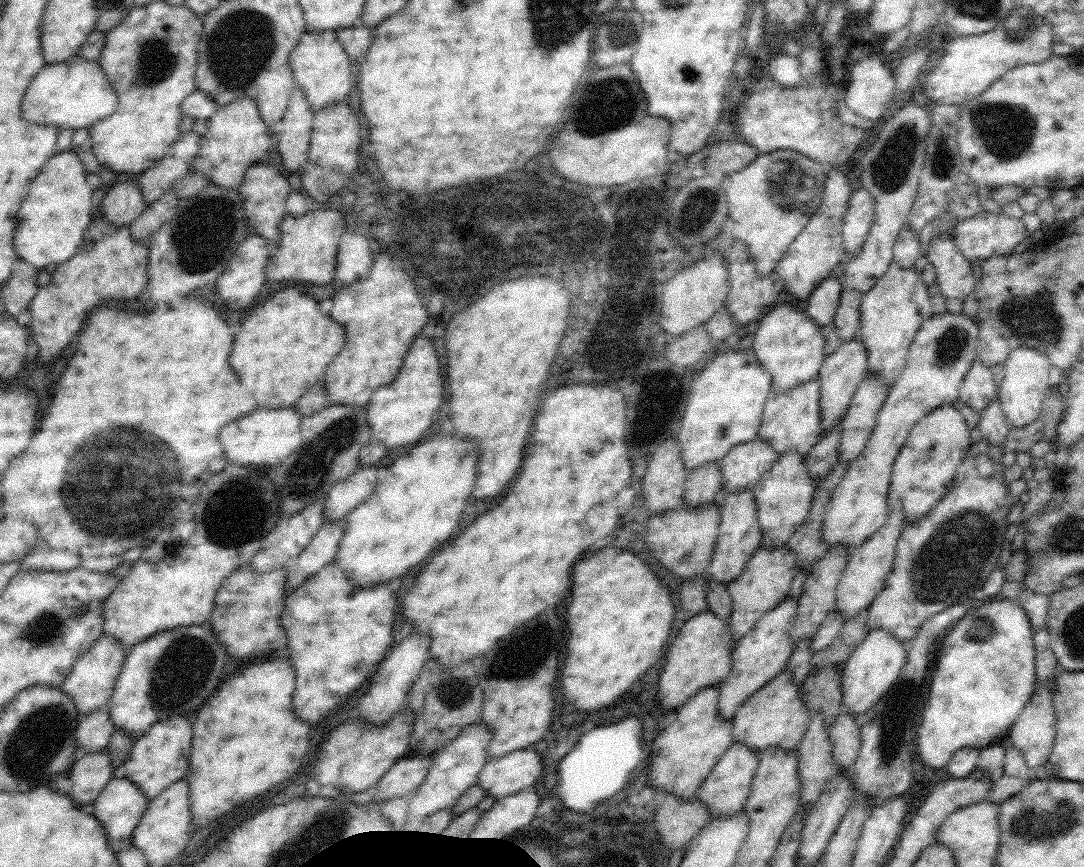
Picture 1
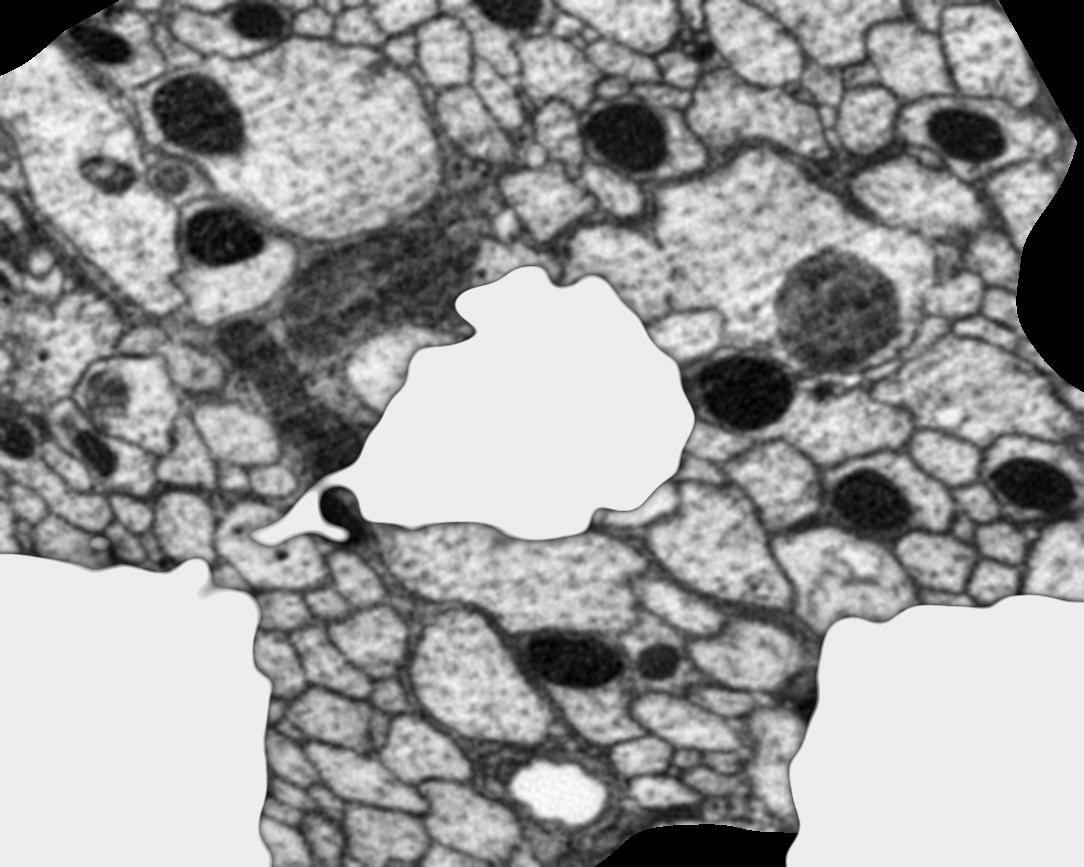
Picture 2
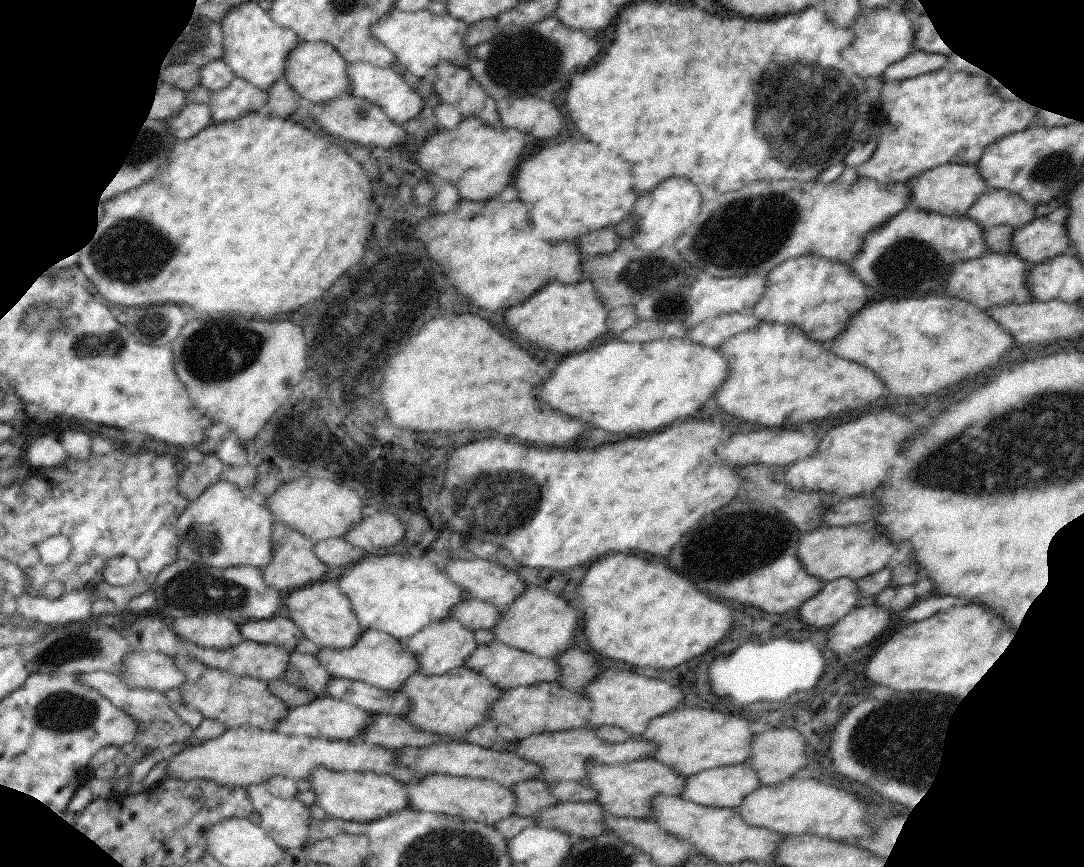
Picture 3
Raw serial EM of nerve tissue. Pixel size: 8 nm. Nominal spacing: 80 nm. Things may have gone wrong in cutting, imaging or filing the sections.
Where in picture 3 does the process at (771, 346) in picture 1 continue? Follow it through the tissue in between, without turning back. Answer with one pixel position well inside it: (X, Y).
(324, 616)

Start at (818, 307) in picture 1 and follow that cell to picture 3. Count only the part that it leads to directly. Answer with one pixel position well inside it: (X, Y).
(285, 634)

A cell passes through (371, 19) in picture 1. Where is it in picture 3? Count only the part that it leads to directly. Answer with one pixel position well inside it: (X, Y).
(241, 97)

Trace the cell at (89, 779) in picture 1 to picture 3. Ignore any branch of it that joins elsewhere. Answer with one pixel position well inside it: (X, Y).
(1040, 240)

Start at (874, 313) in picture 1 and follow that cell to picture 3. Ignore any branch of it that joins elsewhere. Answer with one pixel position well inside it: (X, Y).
(232, 701)

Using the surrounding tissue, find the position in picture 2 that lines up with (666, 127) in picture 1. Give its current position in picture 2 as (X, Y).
(185, 284)

